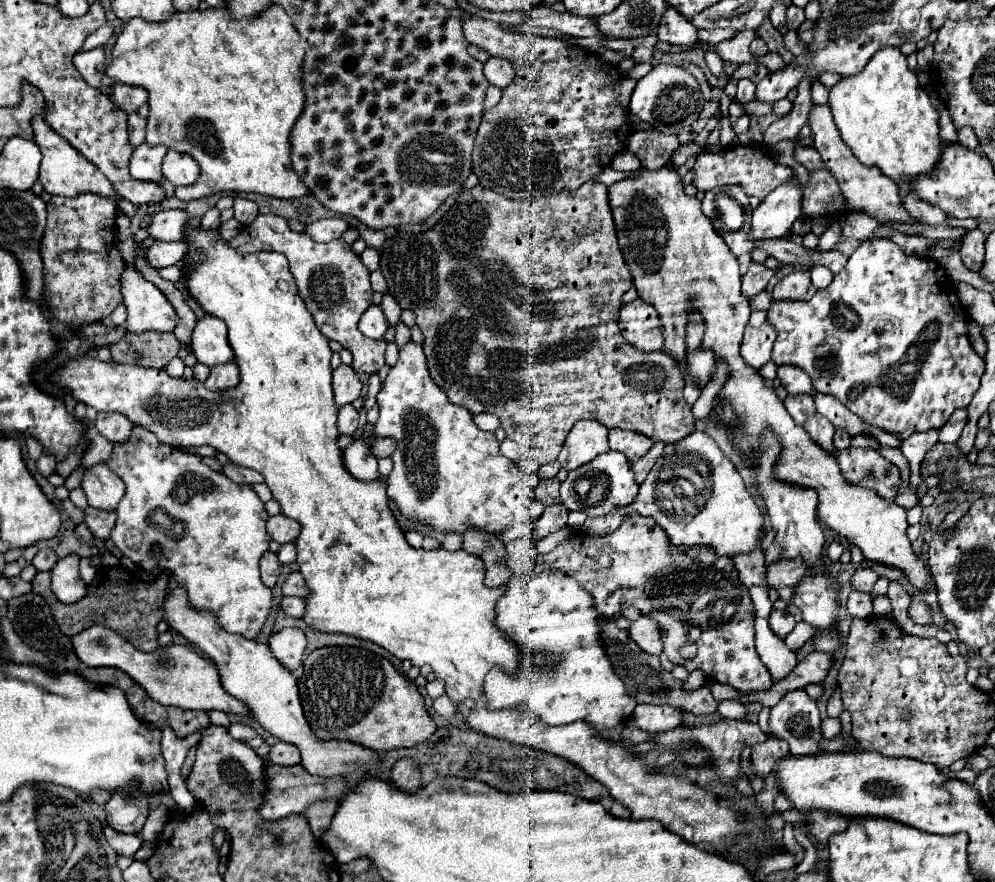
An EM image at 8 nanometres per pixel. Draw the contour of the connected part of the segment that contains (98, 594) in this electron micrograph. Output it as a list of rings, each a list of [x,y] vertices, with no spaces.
[[[102,567],[94,581],[88,585],[88,593],[70,605],[64,605],[62,601],[56,599],[56,595],[50,589],[50,577],[48,573],[38,573],[32,581],[32,591],[42,595],[54,615],[56,625],[60,631],[68,637],[92,627],[92,623],[104,625],[112,631],[116,631],[120,637],[130,641],[136,649],[140,651],[154,651],[158,647],[158,633],[156,625],[162,621],[162,601],[166,593],[166,583],[162,581],[142,581],[136,573],[126,571],[124,567]]]

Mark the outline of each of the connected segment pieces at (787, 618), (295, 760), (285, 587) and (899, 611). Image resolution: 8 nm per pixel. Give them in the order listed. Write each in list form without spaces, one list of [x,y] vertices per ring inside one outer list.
[[[772,609],[770,613],[770,629],[780,637],[784,639],[792,629],[794,629],[796,621],[794,617],[788,613],[788,611],[778,611],[778,609]]]
[[[278,741],[268,753],[268,761],[276,763],[276,765],[298,765],[300,763],[300,751],[290,743]]]
[[[290,573],[288,579],[282,583],[282,593],[284,595],[298,595],[298,597],[308,595],[308,589],[304,585],[302,575],[300,573]]]
[[[892,581],[890,587],[888,587],[888,593],[886,593],[892,601],[892,611],[894,611],[894,621],[906,631],[906,633],[912,633],[912,635],[922,635],[922,637],[936,637],[938,641],[944,641],[948,643],[950,641],[950,633],[936,627],[936,625],[918,625],[918,623],[912,623],[910,617],[906,615],[908,613],[908,605],[910,605],[910,595],[906,593],[904,585],[900,581]]]

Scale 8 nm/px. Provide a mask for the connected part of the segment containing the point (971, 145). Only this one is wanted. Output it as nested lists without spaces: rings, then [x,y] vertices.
[[[962,127],[960,131],[958,131],[958,141],[962,143],[962,145],[966,145],[968,149],[978,149],[978,139],[976,139],[976,135],[974,135],[974,131],[970,129],[970,127]]]

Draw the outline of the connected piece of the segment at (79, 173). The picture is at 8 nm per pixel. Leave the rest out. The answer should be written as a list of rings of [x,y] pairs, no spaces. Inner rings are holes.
[[[40,115],[32,117],[32,129],[34,129],[34,141],[42,151],[42,163],[40,163],[40,177],[44,191],[50,195],[64,195],[64,197],[76,197],[80,193],[98,193],[104,197],[114,197],[112,183],[96,169],[96,165],[88,163],[84,155],[80,155],[64,137],[60,137],[54,129],[46,125],[46,121]]]

